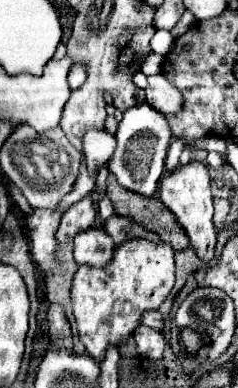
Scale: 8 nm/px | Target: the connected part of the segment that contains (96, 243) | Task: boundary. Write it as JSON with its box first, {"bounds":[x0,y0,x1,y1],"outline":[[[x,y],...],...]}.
{"bounds":[73,227,115,267],"outline":[[[93,227],[91,231],[83,231],[83,235],[75,237],[73,255],[77,265],[89,265],[89,267],[107,267],[113,259],[115,243],[105,233],[105,229]]]}

